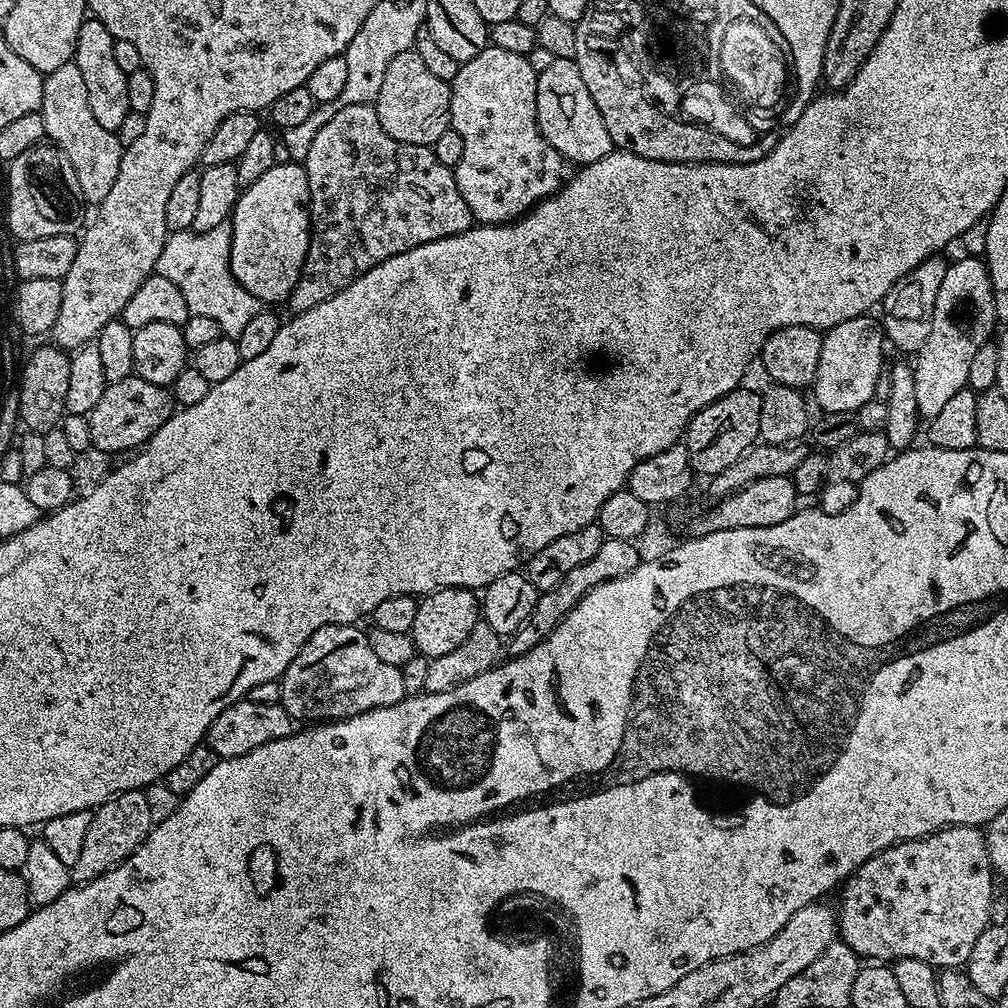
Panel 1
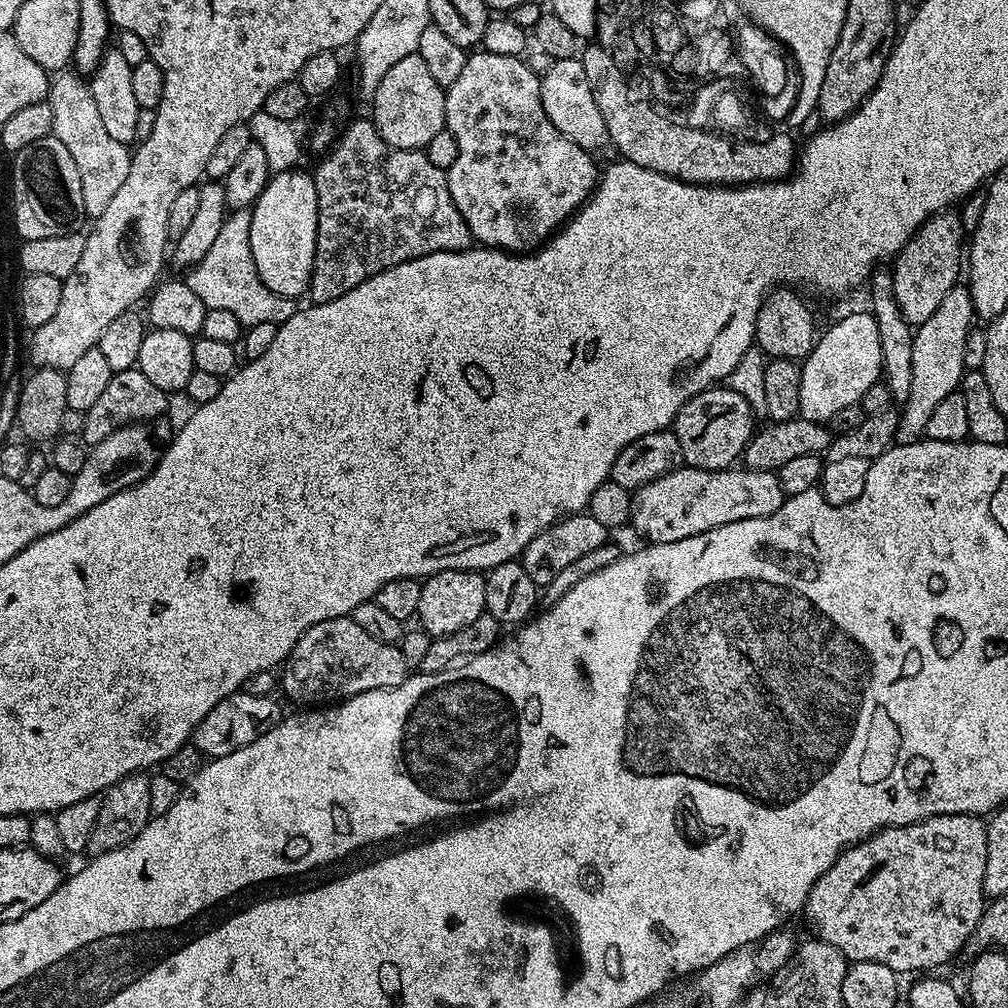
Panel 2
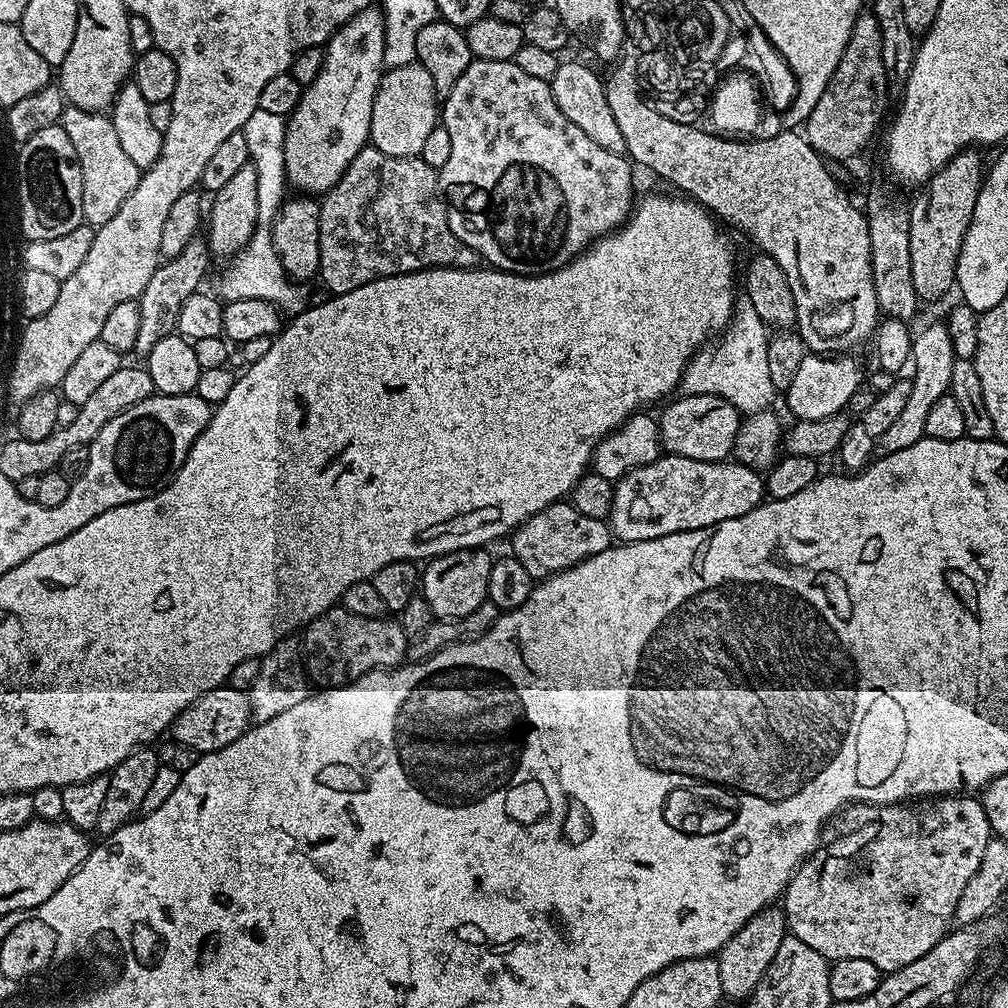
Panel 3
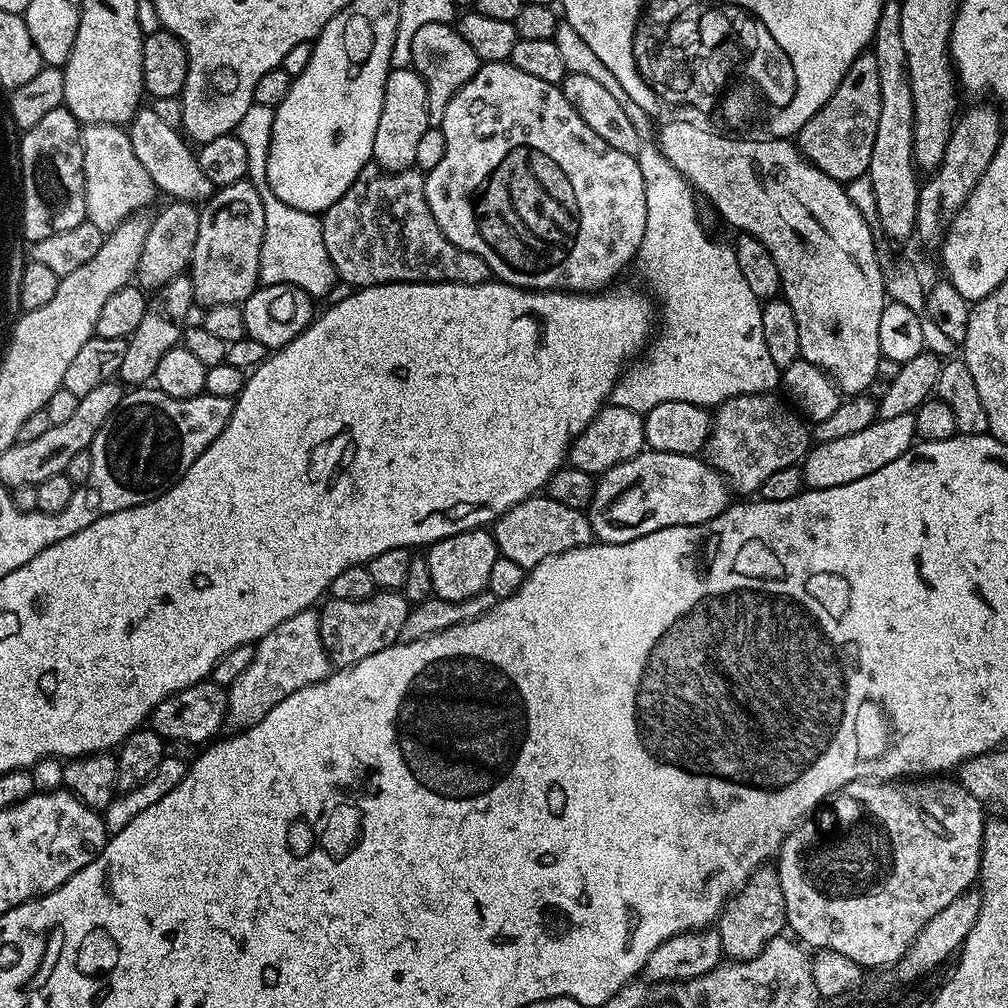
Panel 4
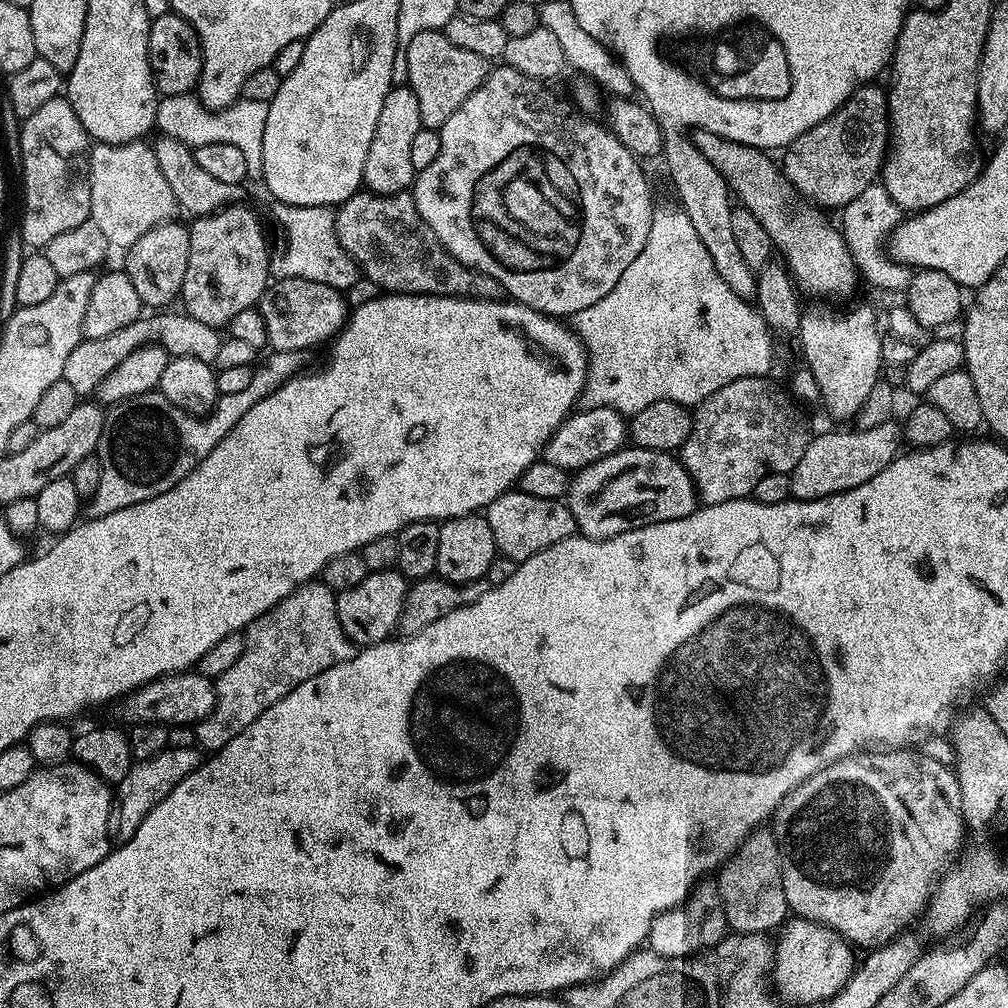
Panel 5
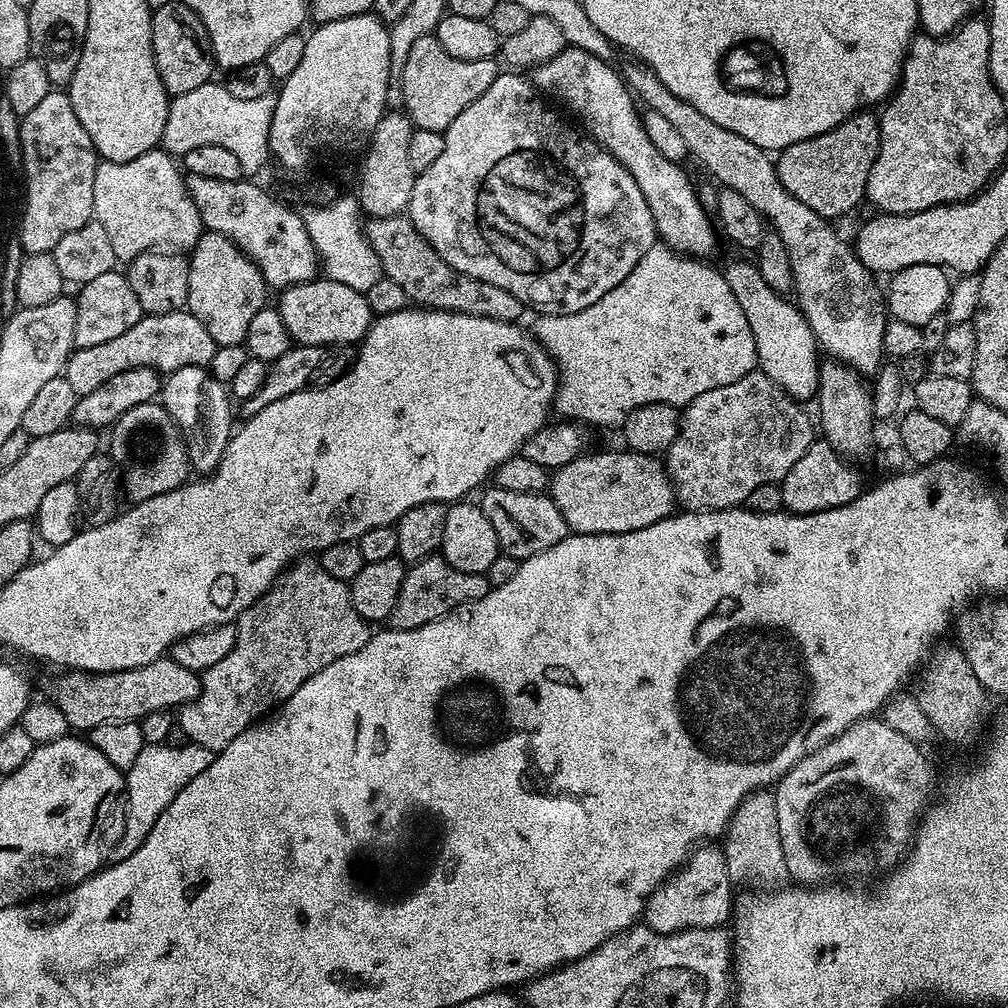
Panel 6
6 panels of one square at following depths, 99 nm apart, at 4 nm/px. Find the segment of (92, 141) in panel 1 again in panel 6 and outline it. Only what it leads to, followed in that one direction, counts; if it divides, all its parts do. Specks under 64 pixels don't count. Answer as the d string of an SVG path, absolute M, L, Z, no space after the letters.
M163 150L147 152L130 162L106 160L97 163L94 220L106 230L120 262L130 262L143 252L171 250L183 253L192 249L205 231L198 206L194 206L190 198L177 161Z

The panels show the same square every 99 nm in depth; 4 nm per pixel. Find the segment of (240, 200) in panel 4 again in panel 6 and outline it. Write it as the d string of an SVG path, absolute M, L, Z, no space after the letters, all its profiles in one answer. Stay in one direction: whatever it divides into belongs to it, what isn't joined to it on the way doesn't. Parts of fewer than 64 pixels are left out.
M205 231L190 249L187 262L187 311L206 326L217 346L243 345L250 318L266 307L264 276L256 263L230 238L209 231Z

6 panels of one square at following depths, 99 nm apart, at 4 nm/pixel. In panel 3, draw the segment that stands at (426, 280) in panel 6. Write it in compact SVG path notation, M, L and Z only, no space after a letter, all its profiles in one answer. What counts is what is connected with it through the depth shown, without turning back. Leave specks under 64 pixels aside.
M365 146L352 159L348 169L338 178L336 185L323 193L322 199L319 201L319 206L320 271L318 273L318 280L321 280L329 288L329 293L332 296L341 296L350 290L358 290L358 286L366 286L366 282L374 282L378 278L386 278L387 276L401 276L402 274L410 274L411 272L421 272L427 268L475 268L481 263L480 255L474 250L470 250L470 246L466 246L466 242L459 240L454 234L454 230L450 230L448 210L440 195L440 181L437 169L426 166L426 162L421 160L419 156L394 158L390 154L382 154L382 150Z

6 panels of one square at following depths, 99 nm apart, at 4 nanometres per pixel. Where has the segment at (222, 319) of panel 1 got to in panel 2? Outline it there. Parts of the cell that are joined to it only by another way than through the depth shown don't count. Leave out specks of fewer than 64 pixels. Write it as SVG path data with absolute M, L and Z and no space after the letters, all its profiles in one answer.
M231 219L223 223L217 241L210 246L202 262L189 269L186 283L208 309L228 310L234 314L234 318L238 318L241 326L258 322L270 322L277 326L284 324L298 311L297 301L274 294L265 286L262 278L258 278L254 258L250 254L250 242L247 238L232 240L233 226Z

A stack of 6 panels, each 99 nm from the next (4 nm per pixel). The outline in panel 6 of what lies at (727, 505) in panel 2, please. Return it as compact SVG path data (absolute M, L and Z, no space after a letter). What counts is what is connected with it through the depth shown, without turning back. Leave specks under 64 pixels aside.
M623 450L624 452L596 452L593 456L582 454L577 460L566 462L561 468L555 469L550 476L550 495L552 500L558 506L558 510L562 514L562 518L568 523L569 533L579 534L582 536L597 536L598 534L622 534L623 532L633 532L634 530L642 530L646 526L654 526L654 522L664 520L666 517L673 515L674 509L677 507L676 491L672 489L672 480L668 477L667 467L663 463L659 464L656 456L647 456L641 452L633 452L631 450Z

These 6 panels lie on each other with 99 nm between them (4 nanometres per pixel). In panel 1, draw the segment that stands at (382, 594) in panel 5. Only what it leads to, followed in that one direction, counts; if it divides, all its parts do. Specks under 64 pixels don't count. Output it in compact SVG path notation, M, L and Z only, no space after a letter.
M331 624L314 630L306 646L302 646L302 650L298 650L298 654L290 662L290 666L286 666L279 681L282 686L279 703L296 722L345 720L366 710L394 706L405 697L401 669L389 666L388 663L378 659L368 641L367 631L363 627L360 629L356 624Z

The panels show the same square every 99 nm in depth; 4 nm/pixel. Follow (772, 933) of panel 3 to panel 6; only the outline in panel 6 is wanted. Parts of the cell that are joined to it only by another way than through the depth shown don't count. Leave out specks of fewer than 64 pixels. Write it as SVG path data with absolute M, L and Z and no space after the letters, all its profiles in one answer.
M771 791L751 792L737 806L722 837L722 851L728 867L728 879L733 885L772 884L780 875L785 875L776 798Z

